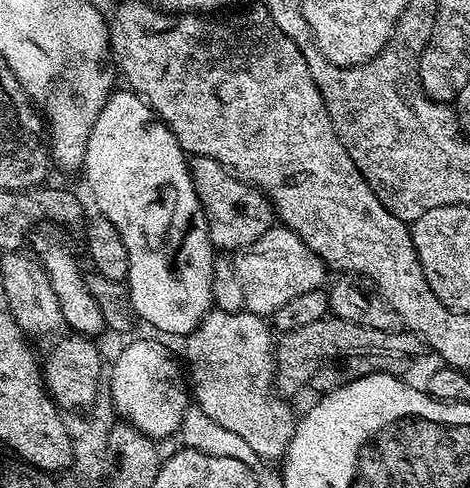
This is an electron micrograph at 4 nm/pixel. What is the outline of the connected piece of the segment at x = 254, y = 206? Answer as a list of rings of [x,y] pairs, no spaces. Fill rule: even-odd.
[[[193,156],[188,166],[190,180],[194,182],[194,192],[198,195],[198,204],[206,219],[210,245],[215,252],[237,253],[271,230],[276,219],[274,209],[257,187],[243,183],[238,176],[231,175],[224,165],[212,161],[212,157]]]

